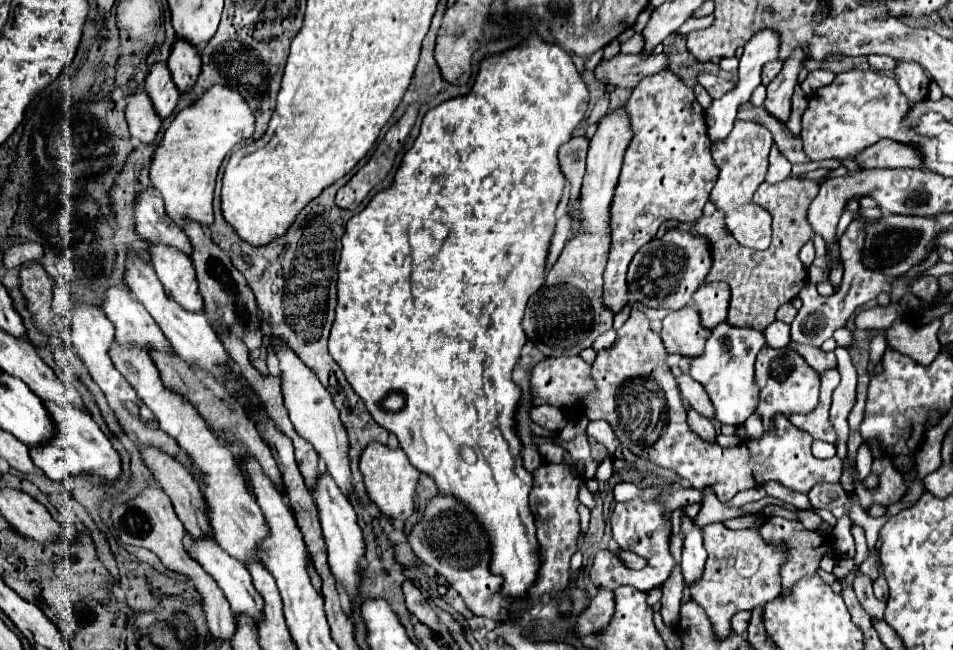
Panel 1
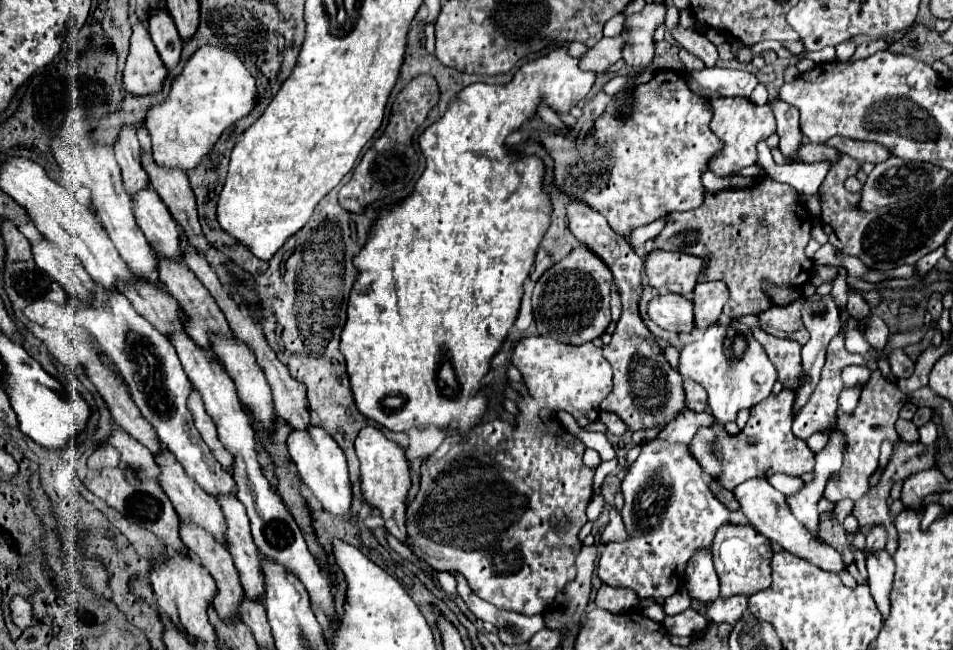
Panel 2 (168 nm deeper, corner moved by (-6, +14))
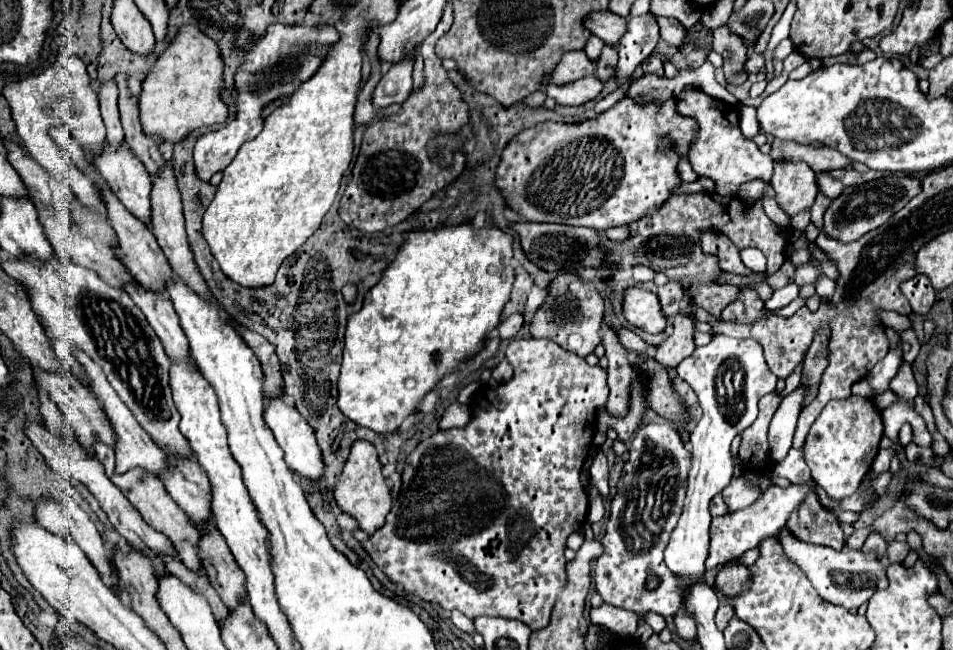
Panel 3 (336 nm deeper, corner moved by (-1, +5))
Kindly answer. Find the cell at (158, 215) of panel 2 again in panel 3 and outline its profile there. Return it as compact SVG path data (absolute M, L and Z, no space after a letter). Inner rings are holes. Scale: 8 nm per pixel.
M123 144L121 148L113 150L113 148L105 148L101 156L95 158L95 166L99 170L99 174L105 178L105 182L109 184L109 190L119 198L119 202L123 202L123 206L143 224L151 222L151 186L153 180L147 174L145 166L129 152L129 148Z

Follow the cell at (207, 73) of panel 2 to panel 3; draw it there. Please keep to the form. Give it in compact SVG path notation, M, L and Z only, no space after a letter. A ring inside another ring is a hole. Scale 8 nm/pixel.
M183 26L143 82L139 100L143 134L161 142L181 144L195 130L225 124L229 118L229 106L221 98L225 88L223 68L225 60L219 46L199 28Z

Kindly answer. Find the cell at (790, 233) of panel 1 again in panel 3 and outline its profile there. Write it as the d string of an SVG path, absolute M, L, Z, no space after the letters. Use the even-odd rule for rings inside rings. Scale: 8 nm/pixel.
M717 192L671 196L663 208L643 216L639 222L633 222L629 226L631 238L625 244L615 244L609 238L599 236L595 230L565 224L537 224L521 220L511 226L519 232L527 258L541 270L579 272L587 266L593 268L603 262L613 262L621 270L631 268L633 264L645 264L655 272L663 272L669 280L685 282L693 302L703 306L707 314L715 314L715 318L721 316L727 304L739 298L741 288L717 282L717 278L723 274L723 270L719 268L719 256L705 254L701 250L701 232L719 232L727 236L739 250L759 248L767 258L767 274L777 272L787 260L787 236L763 212L763 198L747 204L737 196L719 196Z

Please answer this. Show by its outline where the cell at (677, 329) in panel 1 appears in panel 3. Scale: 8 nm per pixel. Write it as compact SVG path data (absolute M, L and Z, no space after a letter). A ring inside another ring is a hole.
M629 288L623 300L623 316L649 334L659 334L667 328L667 316L659 306L659 298L649 290Z

